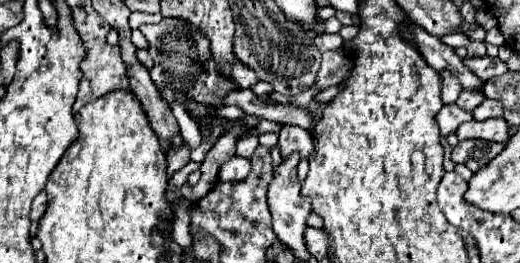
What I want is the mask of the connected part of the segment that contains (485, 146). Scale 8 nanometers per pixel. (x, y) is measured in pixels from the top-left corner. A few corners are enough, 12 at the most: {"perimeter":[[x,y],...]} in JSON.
{"perimeter":[[462,140],[452,162],[472,172],[484,168],[504,150],[504,144]]}

